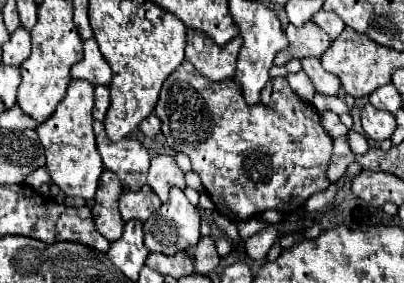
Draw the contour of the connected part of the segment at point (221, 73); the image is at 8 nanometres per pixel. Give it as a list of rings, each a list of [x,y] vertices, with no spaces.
[[[187,29],[185,59],[207,79],[221,81],[235,75],[235,61],[241,47],[241,37],[225,45],[217,45],[209,35],[199,29]]]

